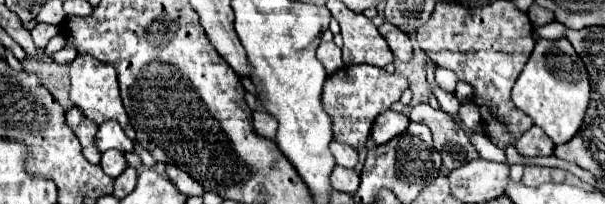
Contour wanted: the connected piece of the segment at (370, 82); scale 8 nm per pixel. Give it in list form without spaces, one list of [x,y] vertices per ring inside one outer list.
[[[369,64],[343,66],[335,74],[331,74],[323,86],[323,106],[325,112],[333,118],[333,136],[337,142],[349,144],[353,148],[363,148],[367,138],[371,136],[371,126],[379,114],[395,104],[403,90],[409,86],[409,80],[401,72],[385,72],[383,68]]]

